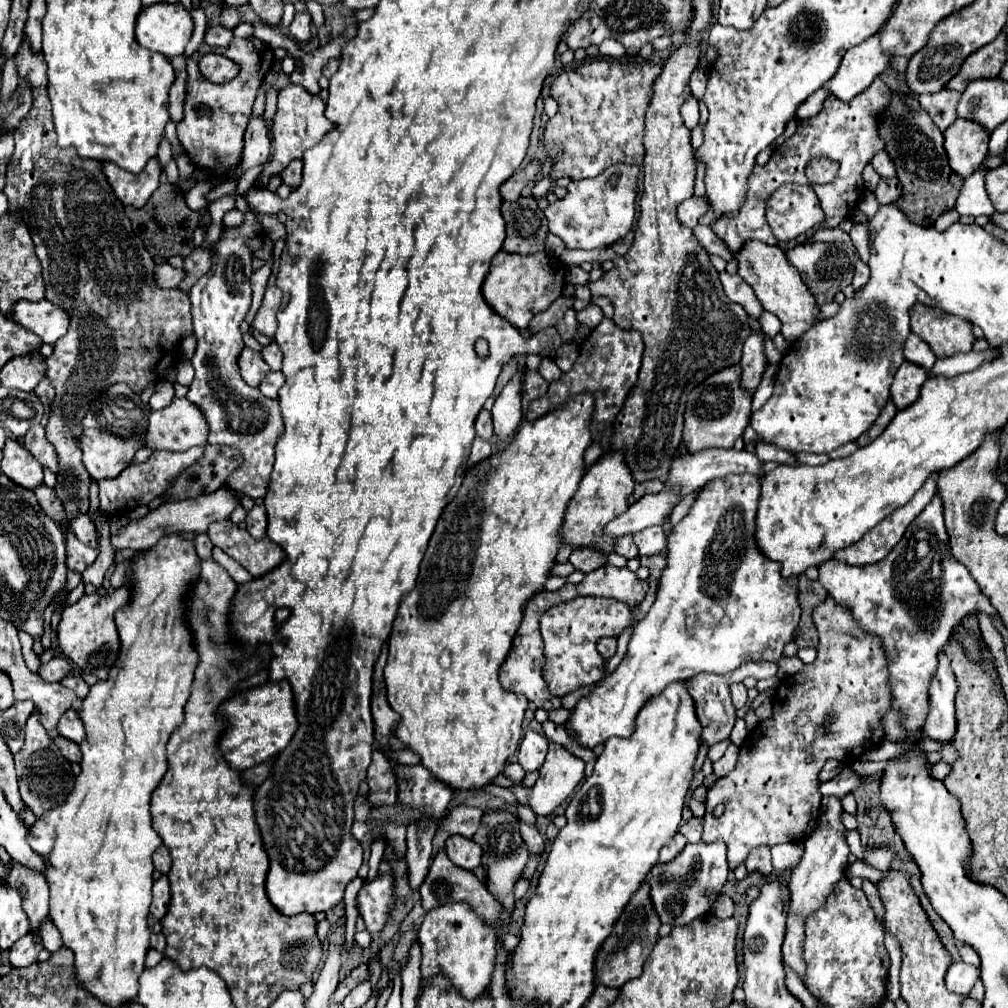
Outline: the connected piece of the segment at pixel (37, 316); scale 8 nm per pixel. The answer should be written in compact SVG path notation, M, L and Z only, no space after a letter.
M20 300L6 316L22 328L40 336L44 344L56 344L68 328L68 314L62 308L50 304L48 300Z

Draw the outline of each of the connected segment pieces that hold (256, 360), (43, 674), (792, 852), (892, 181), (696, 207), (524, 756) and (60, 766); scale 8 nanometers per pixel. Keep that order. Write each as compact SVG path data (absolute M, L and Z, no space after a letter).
M244 348L240 358L238 358L238 366L240 366L240 374L244 378L246 384L250 386L258 386L262 382L262 378L270 372L270 366L264 362L260 352L254 352L250 348Z
M56 656L52 658L50 662L42 664L38 674L44 682L60 682L64 676L68 676L72 672L72 666L70 662L64 658L64 656Z
M776 844L772 848L772 862L776 868L790 868L798 864L798 856L800 856L800 848L796 848L796 844Z
M882 178L878 182L878 188L874 190L876 194L876 200L880 204L890 204L890 202L896 202L902 194L902 184L898 178Z
M692 196L678 206L678 218L684 226L696 228L700 216L704 216L710 208L710 202L704 196Z
M532 730L526 732L522 742L520 742L520 748L518 748L518 764L526 772L538 770L546 758L548 744L550 744L550 740L544 734L538 734Z
M34 710L26 722L26 742L18 754L14 754L16 772L18 772L18 784L20 784L20 796L24 804L34 812L36 818L42 818L44 812L60 806L60 802L72 792L74 786L74 772L72 764L64 760L60 754L60 748L54 744L54 740L48 736L46 728L40 724L40 712Z

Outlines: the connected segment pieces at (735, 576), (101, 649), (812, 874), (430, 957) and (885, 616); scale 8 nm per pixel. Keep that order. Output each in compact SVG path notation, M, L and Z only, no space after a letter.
M728 474L716 478L702 488L690 512L674 526L668 536L668 564L660 578L656 602L644 620L636 624L624 660L614 674L576 704L568 718L568 726L578 734L582 746L594 748L612 736L628 738L634 732L634 720L644 702L676 680L688 680L702 672L728 674L750 660L780 660L800 620L798 580L782 578L780 564L764 558L756 548L754 518L758 496L760 478L754 474Z
M120 586L106 596L100 596L98 592L84 594L76 604L64 608L58 624L58 646L70 662L82 668L84 674L94 674L96 678L104 680L110 668L116 664L116 658L120 656L120 636L116 632L114 612L126 608L130 600L130 588Z
M824 796L822 798L822 812L820 812L820 826L814 828L814 832L808 836L804 842L804 856L802 862L792 870L792 878L788 884L790 892L790 902L788 902L788 912L790 914L800 914L802 918L808 918L824 906L828 894L832 894L832 886L840 882L844 876L844 866L848 864L848 844L844 840L844 826L840 824L840 814L842 814L842 804L838 798Z
M450 902L430 910L420 926L418 942L422 946L422 984L442 974L468 1002L478 1000L488 990L496 956L496 936L488 926L484 926L468 904Z
M934 496L884 560L868 566L848 566L840 560L828 560L818 572L818 582L836 604L848 608L864 632L882 640L892 696L892 710L880 722L884 738L898 742L910 732L918 732L930 710L928 686L932 674L936 674L938 654L948 642L952 628L976 610L990 616L996 612L980 592L976 580L950 552L940 498Z

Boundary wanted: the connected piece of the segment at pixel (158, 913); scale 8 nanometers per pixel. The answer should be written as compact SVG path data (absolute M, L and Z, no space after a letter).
M162 876L160 880L154 882L154 900L152 900L152 906L150 906L150 914L156 918L156 920L162 920L168 912L168 906L170 906L170 882L168 882L168 876Z

